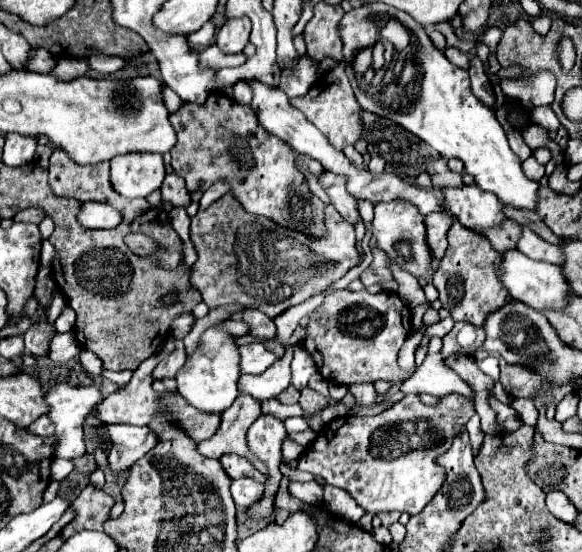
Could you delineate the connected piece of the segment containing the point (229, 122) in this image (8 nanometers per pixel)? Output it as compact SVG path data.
M216 92L210 94L204 106L196 104L182 104L182 108L174 114L170 114L172 128L176 130L178 142L170 150L172 154L172 168L178 176L186 180L188 192L194 190L208 190L214 182L226 180L232 184L232 194L238 196L240 204L246 208L246 212L256 214L256 216L266 216L278 226L302 232L312 238L320 238L326 234L324 226L324 202L314 196L306 184L304 174L294 166L294 152L292 148L270 134L256 118L256 112L252 110L250 104L238 104L230 100L228 96Z

